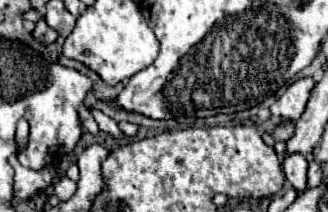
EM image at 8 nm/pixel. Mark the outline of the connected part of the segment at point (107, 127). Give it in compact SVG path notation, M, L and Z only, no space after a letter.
M90 108L90 114L94 116L94 120L96 120L96 124L100 126L100 130L102 132L106 132L106 134L112 134L114 138L122 138L124 134L120 132L120 128L118 128L118 124L110 118L110 116L106 116L104 112L100 112L98 108Z

